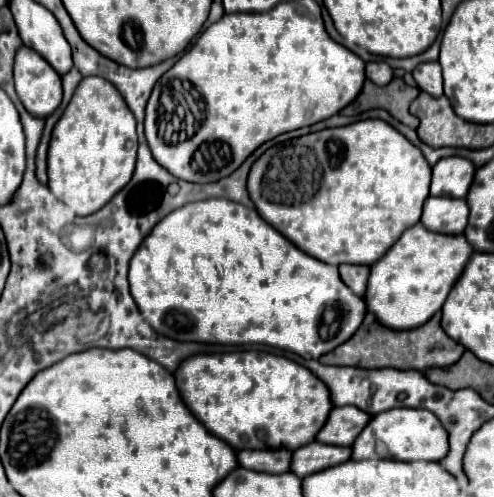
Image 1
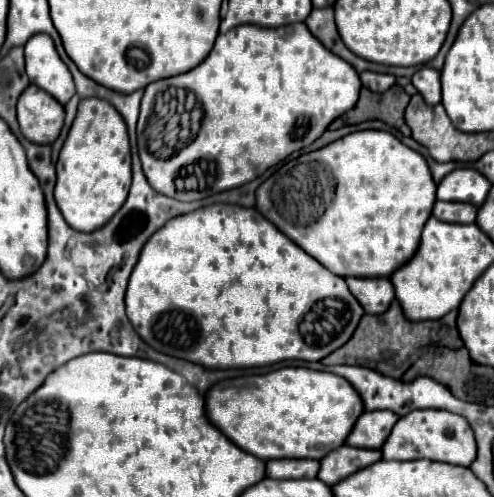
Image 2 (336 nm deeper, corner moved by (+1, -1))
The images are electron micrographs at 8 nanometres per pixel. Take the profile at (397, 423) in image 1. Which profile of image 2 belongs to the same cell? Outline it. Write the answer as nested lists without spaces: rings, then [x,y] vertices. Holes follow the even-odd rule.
[[[440,409],[410,411],[408,415],[400,417],[400,421],[396,423],[396,427],[392,429],[390,437],[384,443],[382,453],[384,459],[396,459],[396,461],[432,459],[432,461],[470,467],[470,463],[476,459],[476,437],[470,423],[462,415]]]

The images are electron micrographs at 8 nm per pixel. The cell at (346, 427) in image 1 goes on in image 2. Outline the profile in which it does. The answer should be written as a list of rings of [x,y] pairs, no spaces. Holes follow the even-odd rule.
[[[364,411],[356,421],[352,433],[348,435],[346,443],[350,447],[380,449],[398,419],[400,415],[392,411]]]

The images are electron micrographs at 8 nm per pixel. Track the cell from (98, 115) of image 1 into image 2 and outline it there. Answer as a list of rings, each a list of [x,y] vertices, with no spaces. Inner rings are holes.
[[[90,97],[82,99],[78,107],[78,115],[72,123],[72,129],[68,133],[68,139],[60,151],[60,159],[56,165],[58,181],[54,189],[54,199],[58,203],[58,209],[62,211],[66,223],[82,233],[92,233],[100,227],[104,227],[112,215],[124,205],[132,181],[132,171],[130,171],[130,145],[128,145],[128,133],[126,133],[126,123],[118,115],[118,111],[104,99]]]

